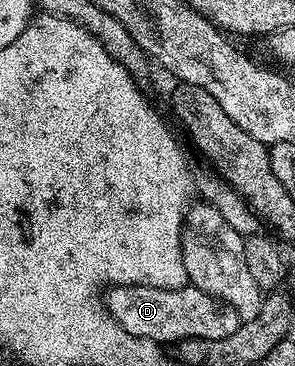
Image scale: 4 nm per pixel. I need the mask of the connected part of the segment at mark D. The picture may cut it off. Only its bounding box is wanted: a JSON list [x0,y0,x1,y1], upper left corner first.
[106,284,242,344]

